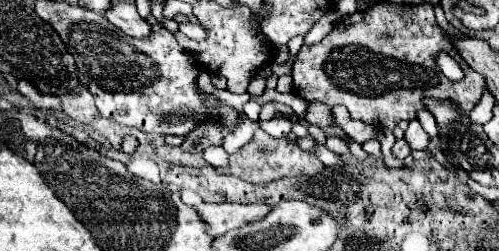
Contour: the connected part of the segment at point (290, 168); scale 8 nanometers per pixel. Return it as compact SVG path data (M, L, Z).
M257 129L253 139L245 147L229 155L229 167L225 167L225 171L241 177L243 181L261 185L281 177L303 177L303 175L307 177L307 151L301 151L299 145L291 143L289 139L275 139L267 135L263 129Z

